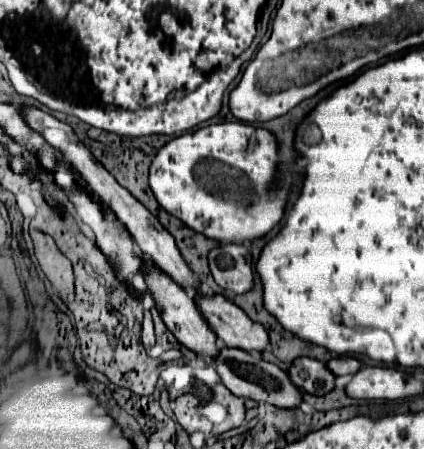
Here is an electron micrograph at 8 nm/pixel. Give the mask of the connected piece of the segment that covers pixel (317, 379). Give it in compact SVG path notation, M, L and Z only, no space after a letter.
M298 357L288 369L288 377L296 387L312 395L324 395L334 387L334 375L324 363L310 357Z

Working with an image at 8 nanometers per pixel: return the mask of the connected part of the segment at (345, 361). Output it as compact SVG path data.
M336 357L336 359L330 359L326 367L334 375L354 375L360 369L360 361L356 361L354 357Z

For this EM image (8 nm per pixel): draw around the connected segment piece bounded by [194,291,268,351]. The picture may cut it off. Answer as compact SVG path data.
M196 291L196 305L202 313L202 317L206 319L206 323L214 329L216 337L220 341L226 341L226 347L238 347L244 351L264 351L268 345L268 333L260 323L250 321L250 317L238 309L234 303L230 303L228 299L224 299L222 295L206 295L202 291Z

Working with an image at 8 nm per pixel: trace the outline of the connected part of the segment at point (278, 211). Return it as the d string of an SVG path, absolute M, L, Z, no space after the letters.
M244 123L200 127L168 141L150 165L150 189L160 207L190 229L222 241L244 243L266 235L284 215L288 187L270 191L276 165L276 139Z

